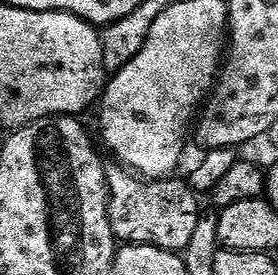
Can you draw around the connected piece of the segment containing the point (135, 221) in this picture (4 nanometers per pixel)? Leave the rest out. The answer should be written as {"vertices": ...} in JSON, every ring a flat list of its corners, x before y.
{"vertices":[[125,167,107,168,106,184,110,191,110,222,114,236,119,242,131,245,155,245,157,249,167,249,170,253,181,254,192,243,192,235,200,220,198,213,199,194,190,188,185,180,143,179]]}

